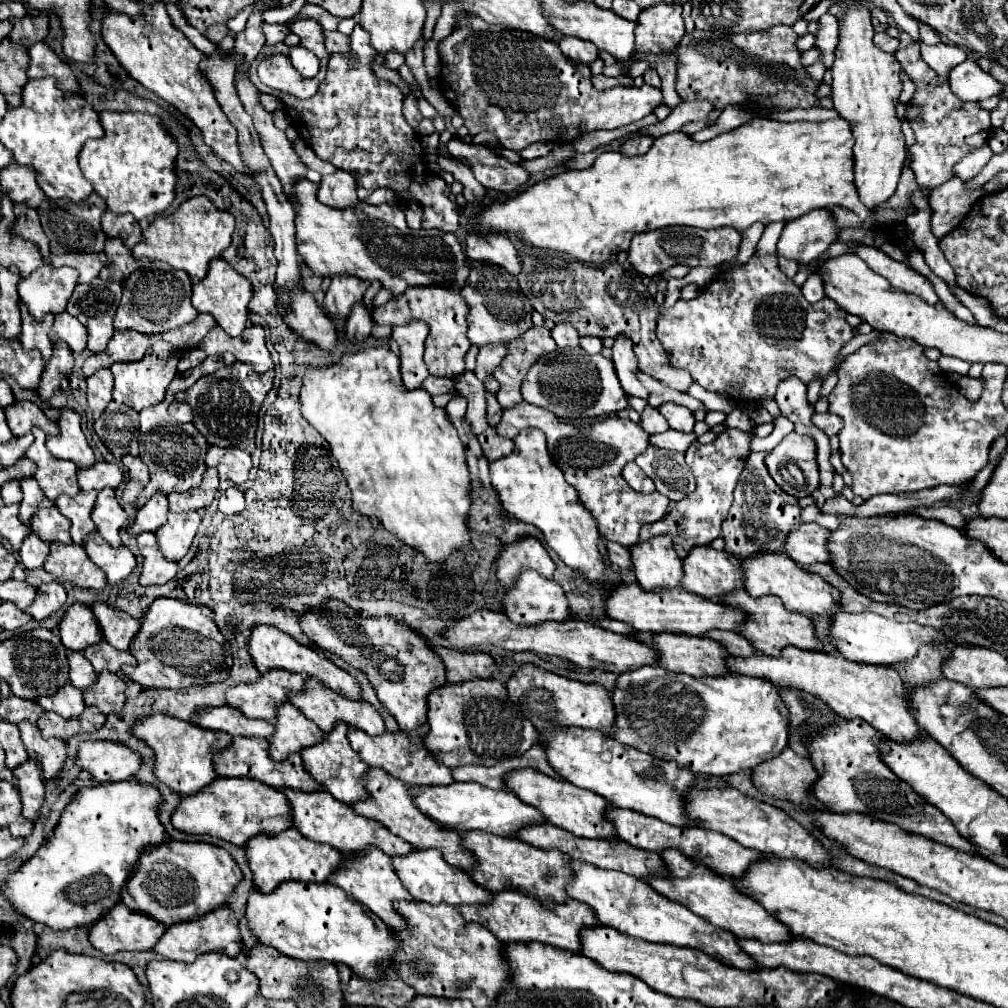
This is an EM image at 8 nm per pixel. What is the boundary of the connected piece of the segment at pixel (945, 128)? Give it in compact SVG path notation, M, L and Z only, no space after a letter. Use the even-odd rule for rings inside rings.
M912 41L908 47L896 51L896 59L902 65L902 71L914 81L916 93L906 105L906 119L916 135L912 153L912 171L918 185L938 187L952 177L952 167L966 153L988 141L990 135L990 111L982 109L980 103L966 103L958 99L948 85L948 75L938 75L930 67L922 65L920 45Z

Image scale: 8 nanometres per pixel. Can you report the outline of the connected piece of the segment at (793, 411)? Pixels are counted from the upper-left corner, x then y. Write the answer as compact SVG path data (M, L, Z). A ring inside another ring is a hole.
M786 377L786 381L778 383L774 401L778 403L784 417L788 417L796 425L796 433L808 435L816 441L818 465L820 465L820 491L826 499L832 499L836 493L830 487L832 477L834 477L834 469L828 461L830 459L830 443L828 443L828 437L818 427L814 427L810 421L814 407L806 399L806 383L798 381L798 377Z

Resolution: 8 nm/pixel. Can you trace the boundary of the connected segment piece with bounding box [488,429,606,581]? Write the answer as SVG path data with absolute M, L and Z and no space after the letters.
M524 429L518 433L518 437L514 437L514 451L502 459L490 461L488 467L492 489L508 515L536 525L560 559L568 567L580 571L588 581L596 581L604 575L604 547L600 545L598 525L594 517L586 513L578 493L566 483L564 473L550 459L546 437L540 429Z

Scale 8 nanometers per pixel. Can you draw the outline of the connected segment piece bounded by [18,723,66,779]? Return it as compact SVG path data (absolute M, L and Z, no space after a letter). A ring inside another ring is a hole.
M22 723L18 727L20 727L22 741L24 741L24 747L26 747L28 755L32 759L40 761L46 779L54 779L58 775L58 771L62 769L62 765L64 765L66 743L62 739L54 739L54 737L44 739L36 725Z

